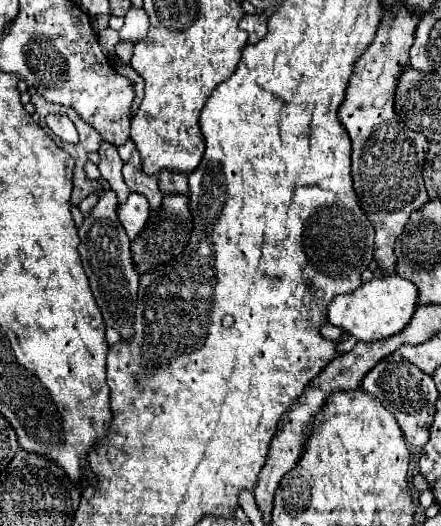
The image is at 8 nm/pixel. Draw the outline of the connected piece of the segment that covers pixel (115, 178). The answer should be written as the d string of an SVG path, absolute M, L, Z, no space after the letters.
M101 141L99 155L101 155L101 161L99 161L99 171L101 171L101 175L109 181L111 189L117 193L119 201L125 201L125 197L129 195L129 187L127 187L125 181L123 181L123 173L121 173L123 161L121 161L121 157L119 157L119 153L117 153L117 147L115 147L113 143Z

